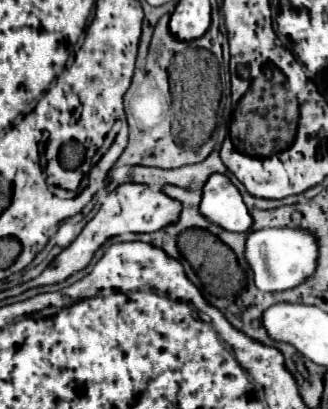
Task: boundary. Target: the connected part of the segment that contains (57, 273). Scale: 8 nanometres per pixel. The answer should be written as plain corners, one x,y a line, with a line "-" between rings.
124,183
120,187
116,187
106,201
102,203
100,211
96,213
96,217
92,221
88,221
88,225
82,229
82,233
76,237
74,243
70,243
52,265
48,265
40,277
24,283
22,291
38,287
38,285
54,285
60,283
64,279
68,279
72,273
82,271
92,255
96,253
96,249
110,237
114,235
122,235
122,233
152,233
158,231
166,225
172,225
180,219
182,213
182,203
174,201
172,197
166,197
166,193
162,193
160,189
152,189
148,185
140,185
140,183

